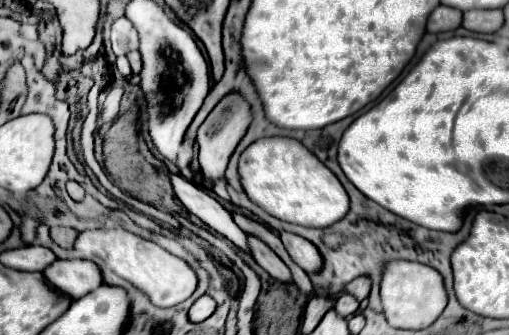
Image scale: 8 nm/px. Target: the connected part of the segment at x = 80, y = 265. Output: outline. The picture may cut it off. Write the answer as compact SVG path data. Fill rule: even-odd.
M85 259L55 261L43 271L43 275L51 287L71 299L79 299L103 283L99 267Z

